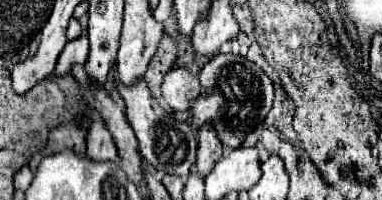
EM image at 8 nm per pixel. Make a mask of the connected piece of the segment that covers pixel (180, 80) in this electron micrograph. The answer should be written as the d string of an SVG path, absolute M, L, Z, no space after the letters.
M173 68L165 74L161 92L163 92L165 102L173 110L183 112L183 110L189 110L189 94L191 94L191 98L199 96L201 84L199 84L199 78L195 74L191 74L189 70Z

